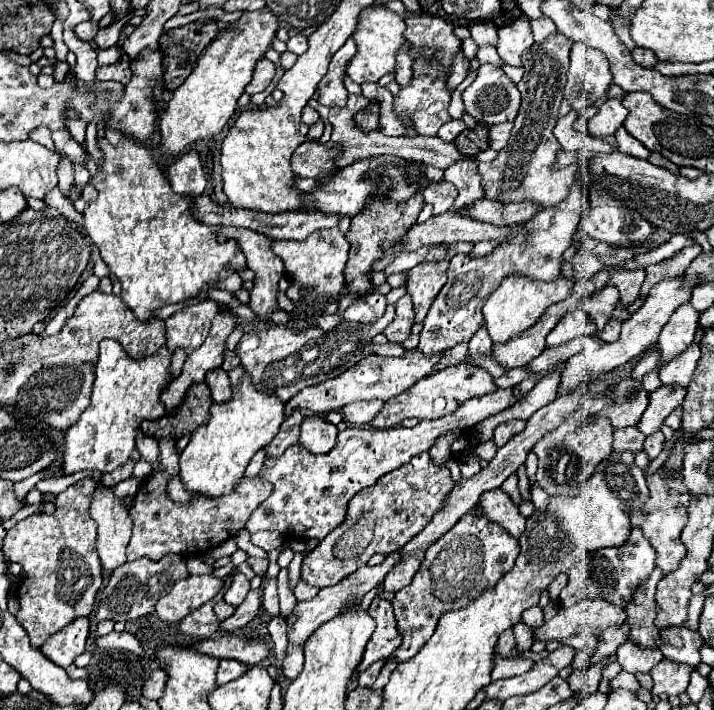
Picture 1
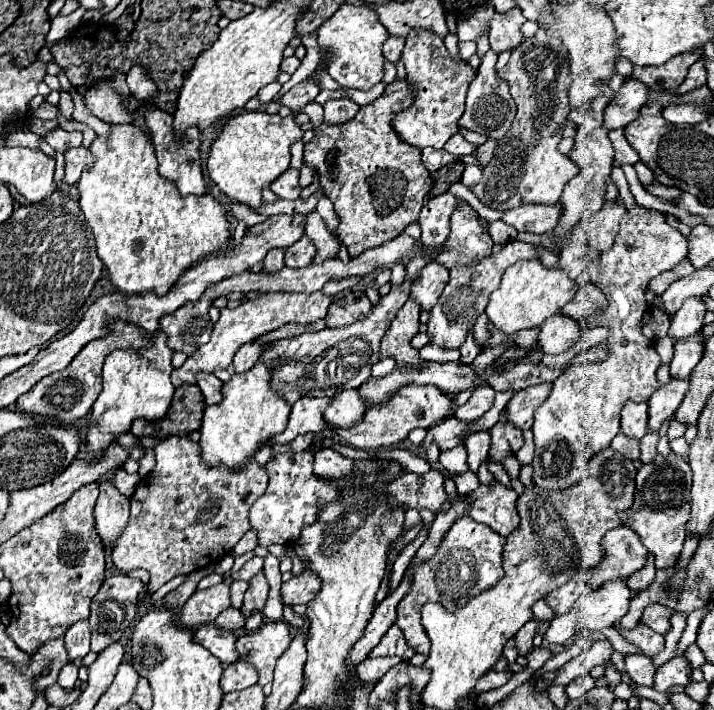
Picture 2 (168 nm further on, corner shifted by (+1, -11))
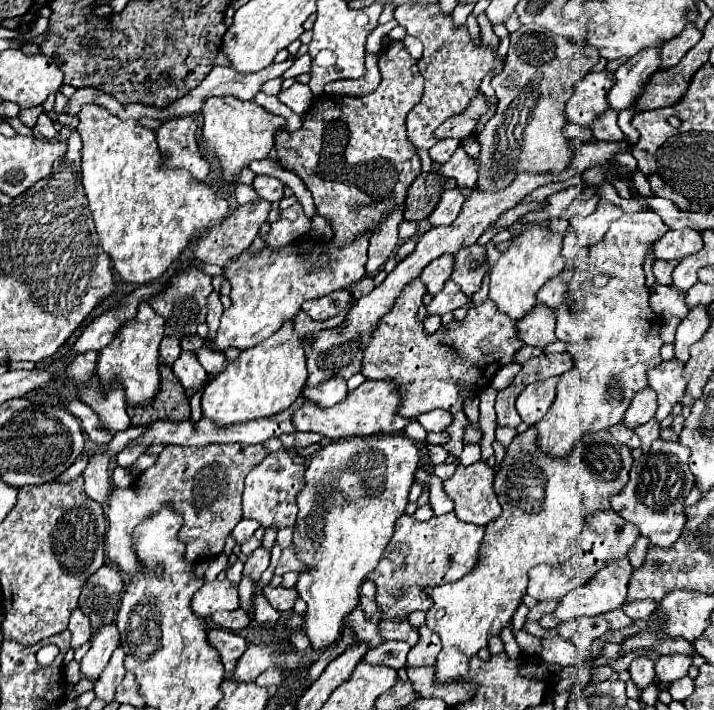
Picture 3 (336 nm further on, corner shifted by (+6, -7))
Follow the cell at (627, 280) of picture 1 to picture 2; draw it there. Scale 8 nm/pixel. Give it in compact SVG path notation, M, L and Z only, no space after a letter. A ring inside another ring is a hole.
M613 166L611 178L615 180L617 188L619 188L619 198L627 208L627 216L621 222L621 230L619 236L615 240L615 244L601 252L601 256L597 260L593 260L587 266L587 272L591 276L591 282L597 284L603 294L607 296L609 308L603 314L595 314L591 316L589 324L583 326L583 330L593 328L593 326L609 326L611 334L609 334L609 358L605 358L603 362L597 364L589 364L589 366L571 366L567 368L567 372L563 372L563 376L559 376L559 380L553 382L553 390L549 394L549 398L543 402L543 406L535 412L535 422L533 422L533 434L535 434L535 456L533 456L533 480L539 488L543 490L565 490L571 488L573 484L577 484L579 480L589 476L589 460L605 450L611 440L619 434L619 412L625 400L635 400L635 402L647 402L649 396L657 390L657 378L655 372L659 368L659 356L655 352L655 344L651 340L647 340L641 332L641 316L647 310L647 302L645 302L645 288L649 286L649 282L665 272L671 270L675 264L679 264L685 256L687 256L687 242L681 236L679 230L675 230L673 226L669 226L665 222L665 216L661 212L649 212L643 210L639 206L633 204L633 194L629 192L625 174L619 166Z

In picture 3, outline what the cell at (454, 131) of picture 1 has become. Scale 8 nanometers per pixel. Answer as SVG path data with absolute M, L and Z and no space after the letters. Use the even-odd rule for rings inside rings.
M438 140L428 152L430 152L430 158L434 162L444 164L454 154L456 148L458 148L458 140Z

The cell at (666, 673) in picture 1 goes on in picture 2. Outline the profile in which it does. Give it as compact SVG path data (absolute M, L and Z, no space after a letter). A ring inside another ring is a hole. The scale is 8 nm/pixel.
M679 656L671 658L669 662L657 668L653 688L659 692L667 692L671 686L687 686L689 684L687 668L689 668L689 662L685 658L679 658Z

